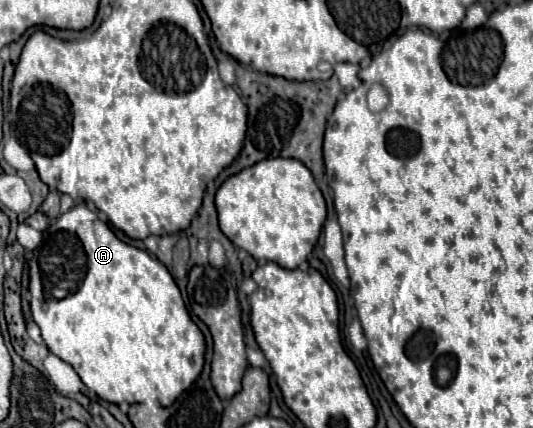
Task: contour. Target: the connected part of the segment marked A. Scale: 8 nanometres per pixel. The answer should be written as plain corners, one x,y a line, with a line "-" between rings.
85,202
73,206
69,212
61,214
57,218
57,222
43,232
43,242
41,242
41,246
37,246
37,250
33,250
33,260
35,260
37,266
31,268
29,292
33,294
31,310
33,310
33,318
35,318
37,326
41,328
41,336
43,336
49,352
59,356
67,364
71,364
75,368
75,372
79,374
79,378
83,380
83,384
89,390
93,390
99,398
103,398
107,402
113,402
113,404
141,402
141,404
171,406
177,400
177,396
183,390
187,390
195,382
195,378
201,374
203,364
205,364
205,338
203,338
203,332
199,330
199,326
191,320
191,316
185,308
185,302
181,298
181,292
179,292
173,276
169,274
169,270
157,258
149,256
145,250
139,250
139,248
119,240
117,234
109,228
109,224
101,222
97,212
89,210
85,206

